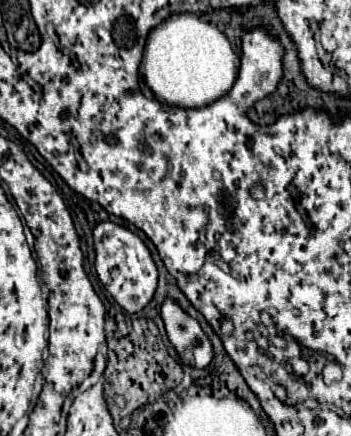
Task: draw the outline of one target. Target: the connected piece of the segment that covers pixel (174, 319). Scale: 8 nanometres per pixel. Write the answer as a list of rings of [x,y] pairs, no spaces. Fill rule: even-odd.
[[[174,300],[162,304],[162,318],[170,342],[174,344],[182,364],[206,368],[212,360],[212,346],[200,324],[190,318]]]

